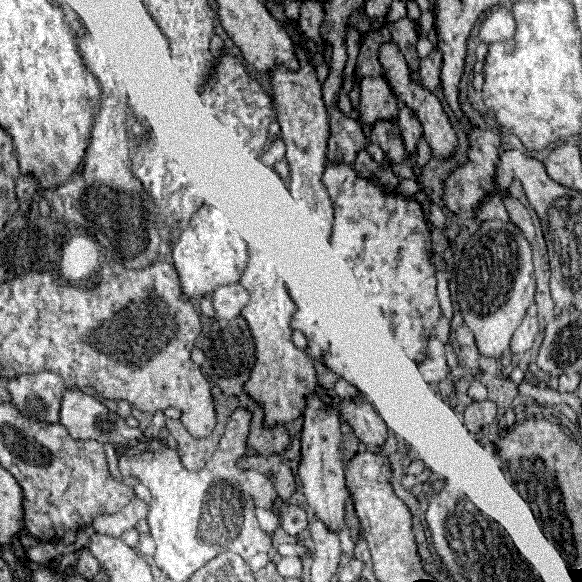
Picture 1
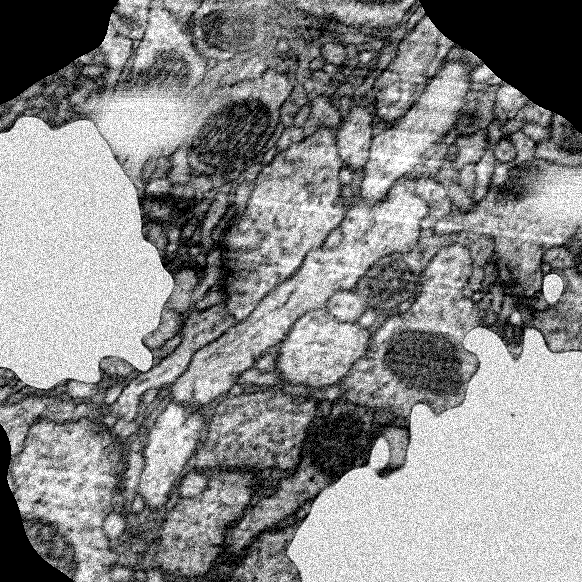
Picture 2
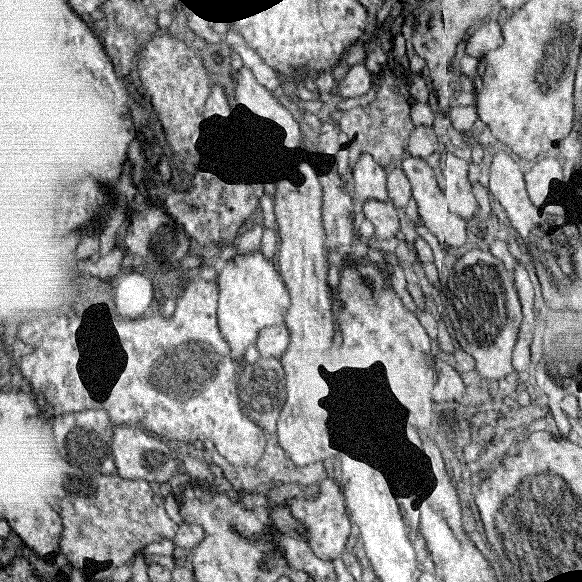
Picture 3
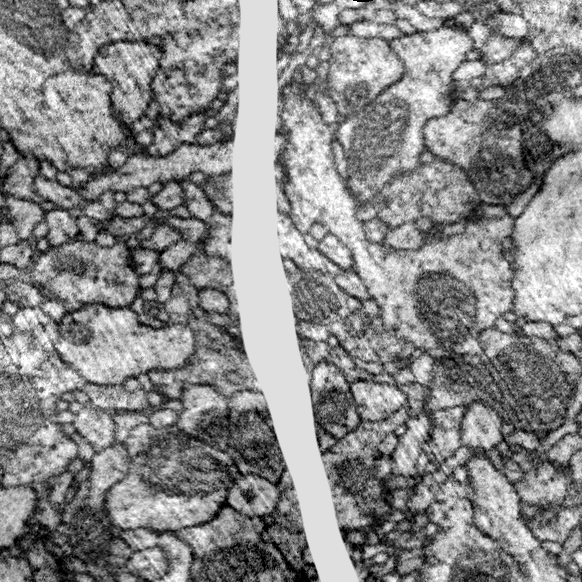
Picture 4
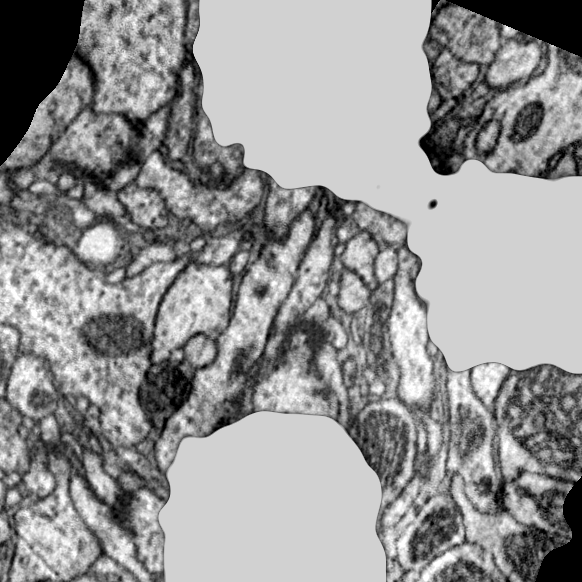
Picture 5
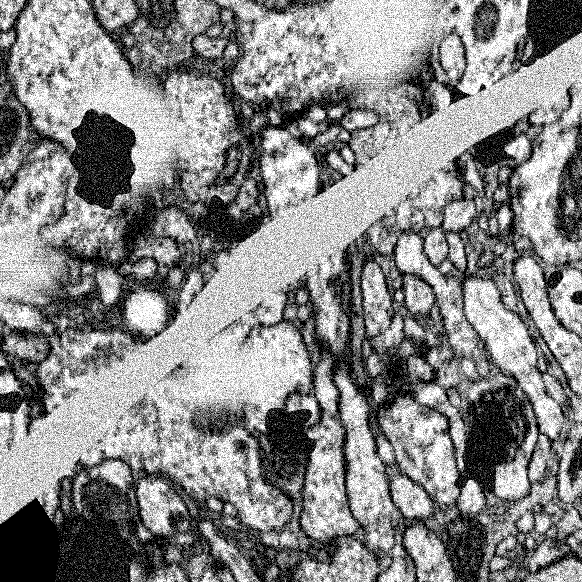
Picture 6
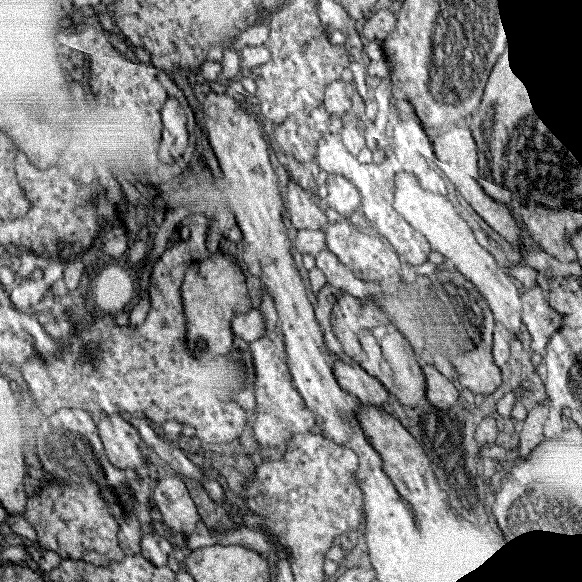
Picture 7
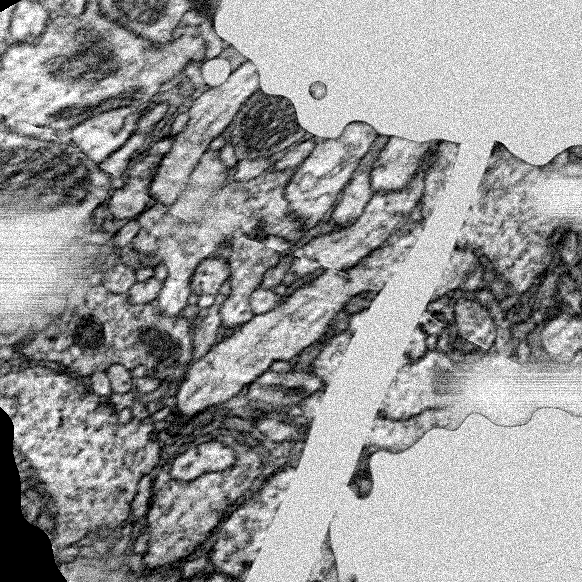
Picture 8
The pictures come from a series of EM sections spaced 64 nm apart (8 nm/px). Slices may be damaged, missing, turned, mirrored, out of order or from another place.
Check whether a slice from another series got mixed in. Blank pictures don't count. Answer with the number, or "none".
4

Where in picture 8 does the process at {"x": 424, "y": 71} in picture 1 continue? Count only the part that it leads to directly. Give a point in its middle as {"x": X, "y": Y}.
{"x": 118, "y": 278}

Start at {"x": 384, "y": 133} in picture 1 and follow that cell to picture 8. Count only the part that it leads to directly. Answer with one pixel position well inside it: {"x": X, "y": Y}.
{"x": 211, "y": 272}

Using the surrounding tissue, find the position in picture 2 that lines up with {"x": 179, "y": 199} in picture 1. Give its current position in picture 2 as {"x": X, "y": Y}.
{"x": 288, "y": 409}

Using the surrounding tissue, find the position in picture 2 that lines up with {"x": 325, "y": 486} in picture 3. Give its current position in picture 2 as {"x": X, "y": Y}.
{"x": 436, "y": 175}

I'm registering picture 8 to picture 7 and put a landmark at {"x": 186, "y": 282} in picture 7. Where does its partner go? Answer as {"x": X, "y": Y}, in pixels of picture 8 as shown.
{"x": 389, "y": 418}

